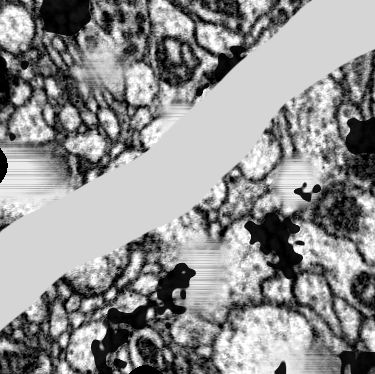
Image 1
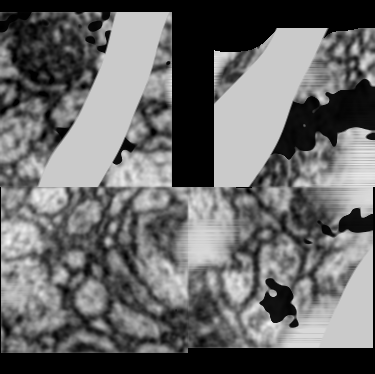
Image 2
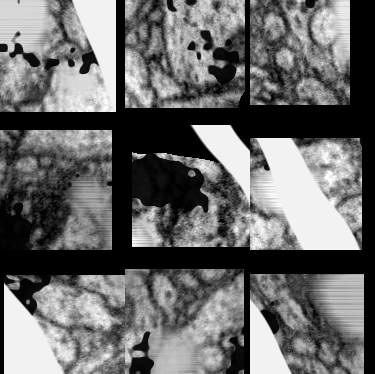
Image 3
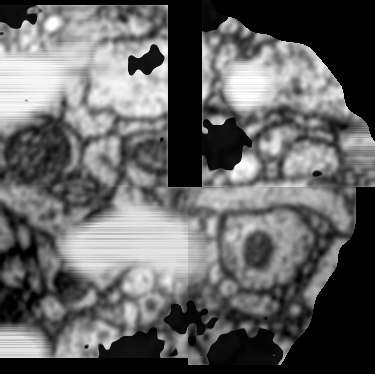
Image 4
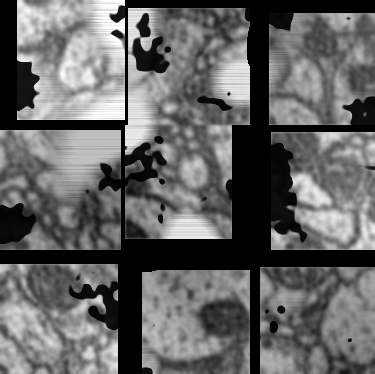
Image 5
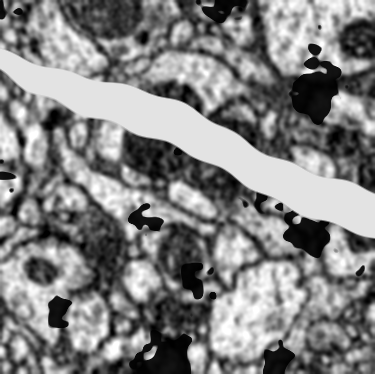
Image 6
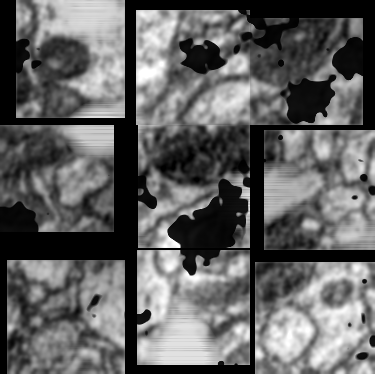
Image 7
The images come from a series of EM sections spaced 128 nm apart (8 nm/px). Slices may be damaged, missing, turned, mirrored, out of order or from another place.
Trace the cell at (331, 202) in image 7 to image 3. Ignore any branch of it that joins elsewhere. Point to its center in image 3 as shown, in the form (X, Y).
(324, 97)

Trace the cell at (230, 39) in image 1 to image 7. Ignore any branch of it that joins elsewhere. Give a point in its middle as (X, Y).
(236, 65)

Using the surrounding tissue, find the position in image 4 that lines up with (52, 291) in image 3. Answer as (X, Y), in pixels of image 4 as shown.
(67, 107)

